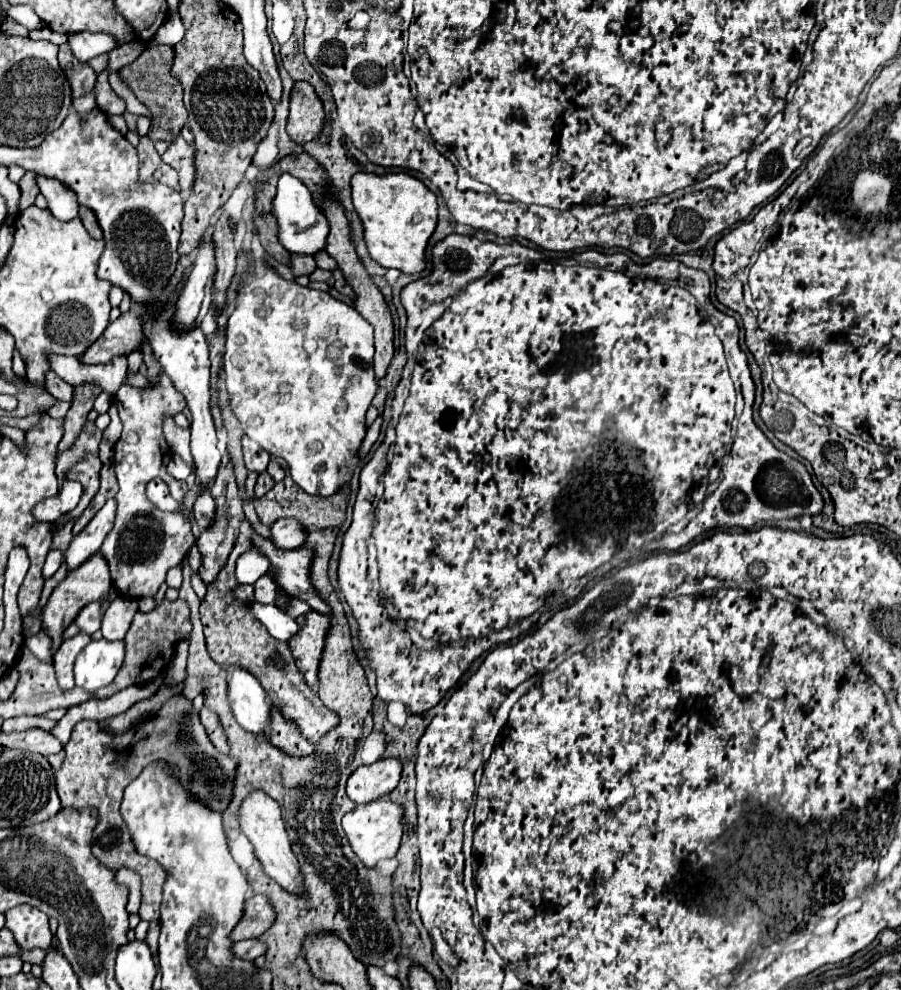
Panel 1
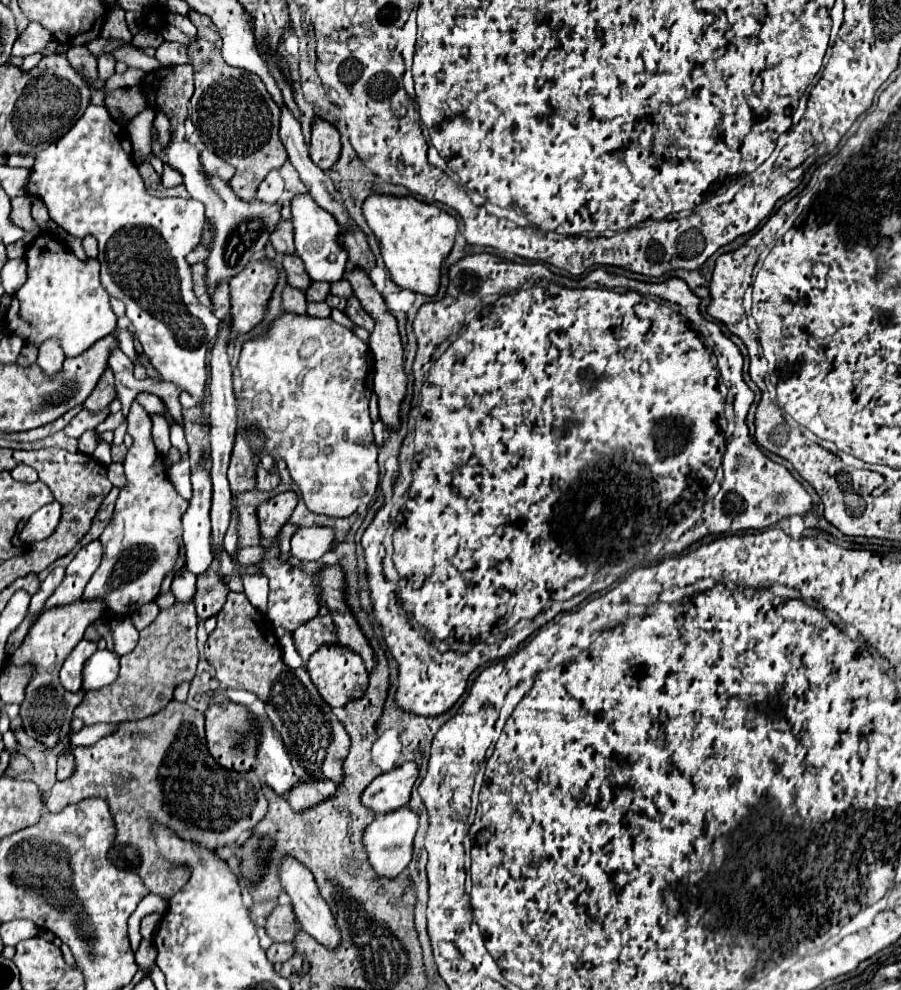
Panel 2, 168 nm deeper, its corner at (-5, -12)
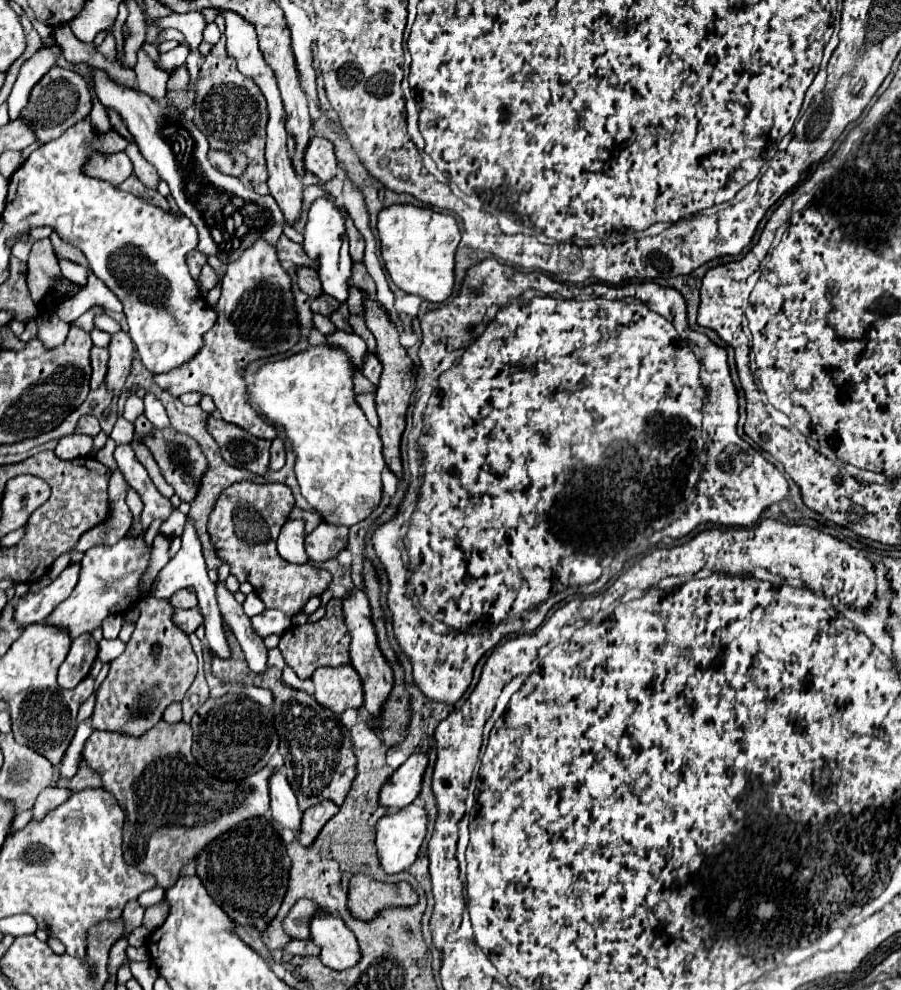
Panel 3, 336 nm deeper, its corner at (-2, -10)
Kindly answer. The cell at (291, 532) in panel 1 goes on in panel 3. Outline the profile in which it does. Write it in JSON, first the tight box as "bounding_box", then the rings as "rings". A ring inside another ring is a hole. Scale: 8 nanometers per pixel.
{"bounding_box":[305,522,349,562],"rings":[[[321,522],[305,538],[305,548],[313,562],[325,562],[333,560],[341,550],[345,550],[347,540],[349,540],[349,528]]]}

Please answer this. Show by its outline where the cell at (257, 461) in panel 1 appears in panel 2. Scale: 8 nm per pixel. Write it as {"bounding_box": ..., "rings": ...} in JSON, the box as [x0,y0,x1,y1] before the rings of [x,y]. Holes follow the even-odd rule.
{"bounding_box":[224,510,237,558],"rings":[[[233,510],[231,513],[231,520],[228,527],[228,530],[224,536],[224,547],[225,550],[230,554],[230,557],[233,558],[235,555],[235,552],[237,550],[237,511]]]}

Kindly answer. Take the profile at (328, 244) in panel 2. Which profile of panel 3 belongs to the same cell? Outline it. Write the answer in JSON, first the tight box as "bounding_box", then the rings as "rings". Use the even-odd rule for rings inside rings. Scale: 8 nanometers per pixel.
{"bounding_box":[303,198,351,302],"rings":[[[319,198],[315,200],[315,204],[309,210],[309,220],[305,224],[305,242],[303,248],[307,252],[309,258],[319,260],[319,278],[323,284],[323,292],[333,296],[337,302],[345,302],[349,296],[349,276],[351,276],[351,264],[347,264],[347,270],[341,272],[339,266],[339,250],[343,244],[343,236],[345,236],[345,216],[341,212],[341,208],[327,200],[327,198]]]}

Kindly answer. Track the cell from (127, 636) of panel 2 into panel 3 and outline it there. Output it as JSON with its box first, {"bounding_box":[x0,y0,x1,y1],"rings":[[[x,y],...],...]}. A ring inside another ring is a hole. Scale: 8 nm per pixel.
{"bounding_box":[97,638,125,664],"rings":[[[115,638],[115,640],[101,640],[97,658],[105,664],[105,662],[115,660],[119,654],[123,654],[123,650],[125,650],[125,644],[119,638]]]}

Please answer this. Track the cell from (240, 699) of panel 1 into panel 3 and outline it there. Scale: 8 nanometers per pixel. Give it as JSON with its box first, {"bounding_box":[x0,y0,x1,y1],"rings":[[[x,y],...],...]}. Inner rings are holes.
{"bounding_box":[271,768,301,834],"rings":[[[279,768],[271,776],[271,812],[273,818],[283,824],[283,828],[295,834],[301,830],[301,812],[297,806],[297,798]]]}

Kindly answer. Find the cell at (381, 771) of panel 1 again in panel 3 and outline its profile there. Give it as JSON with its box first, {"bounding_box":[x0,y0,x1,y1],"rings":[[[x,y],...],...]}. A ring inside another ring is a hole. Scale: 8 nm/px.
{"bounding_box":[381,752,429,810],"rings":[[[415,752],[407,758],[407,762],[395,770],[389,782],[381,790],[381,806],[391,810],[401,810],[409,806],[421,794],[421,782],[427,768],[429,756],[423,752]]]}

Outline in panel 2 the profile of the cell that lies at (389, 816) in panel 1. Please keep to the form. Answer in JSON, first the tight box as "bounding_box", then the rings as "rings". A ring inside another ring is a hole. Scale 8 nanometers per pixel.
{"bounding_box":[362,808,418,878],"rings":[[[398,808],[394,812],[388,814],[378,814],[372,824],[366,826],[364,834],[362,834],[362,842],[368,854],[368,862],[370,866],[376,870],[378,876],[386,876],[386,878],[394,878],[398,876],[410,862],[412,858],[412,840],[418,828],[418,816],[410,810],[410,808]]]}

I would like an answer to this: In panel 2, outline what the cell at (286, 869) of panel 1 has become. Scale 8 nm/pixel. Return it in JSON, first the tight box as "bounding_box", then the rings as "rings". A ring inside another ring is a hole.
{"bounding_box":[278,856,340,948],"rings":[[[284,856],[284,862],[280,862],[280,868],[278,868],[278,876],[280,876],[280,884],[282,884],[284,892],[290,896],[290,904],[294,908],[294,916],[300,922],[300,926],[326,948],[336,948],[340,944],[340,932],[336,928],[336,920],[334,920],[328,904],[324,902],[324,898],[320,896],[320,892],[316,888],[312,872],[308,868],[304,868],[300,862],[296,862],[296,858]]]}

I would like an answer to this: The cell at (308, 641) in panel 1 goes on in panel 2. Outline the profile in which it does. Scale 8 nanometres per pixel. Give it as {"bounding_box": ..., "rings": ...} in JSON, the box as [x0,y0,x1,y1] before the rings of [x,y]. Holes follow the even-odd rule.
{"bounding_box":[306,644,368,708],"rings":[[[340,644],[338,646],[322,646],[320,650],[316,650],[316,654],[312,654],[312,658],[308,660],[306,670],[312,678],[312,684],[318,688],[320,696],[332,708],[344,706],[344,702],[360,698],[368,684],[368,672],[366,672],[362,658],[356,652],[352,652],[350,648],[344,648]]]}

